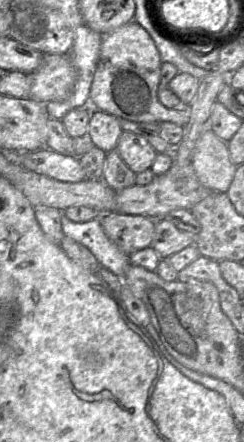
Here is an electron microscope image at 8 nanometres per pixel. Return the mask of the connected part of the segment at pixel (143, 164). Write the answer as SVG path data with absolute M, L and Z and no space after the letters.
M131 131L122 132L116 150L136 174L150 169L158 154L147 139Z

